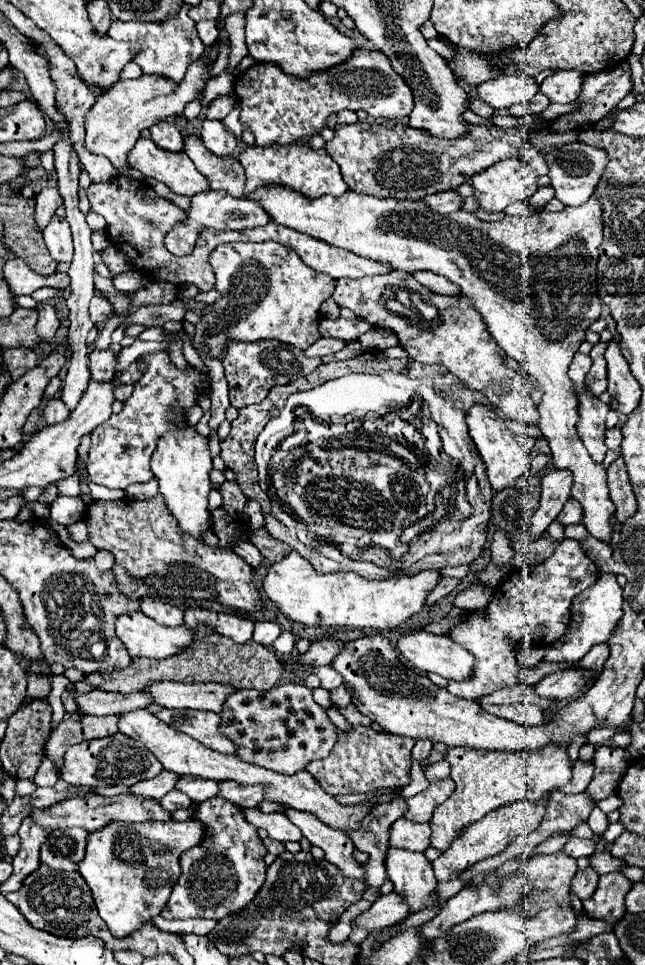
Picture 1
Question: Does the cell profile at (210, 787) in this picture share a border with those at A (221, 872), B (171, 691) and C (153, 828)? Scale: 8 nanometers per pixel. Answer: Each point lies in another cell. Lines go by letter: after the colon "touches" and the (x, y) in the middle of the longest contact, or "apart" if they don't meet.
A: touches (206, 799)
B: apart
C: apart

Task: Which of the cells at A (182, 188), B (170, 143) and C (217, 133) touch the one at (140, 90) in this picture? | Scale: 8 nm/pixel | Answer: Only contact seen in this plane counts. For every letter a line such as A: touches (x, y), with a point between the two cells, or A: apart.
A: touches (130, 165)
B: touches (160, 121)
C: apart

